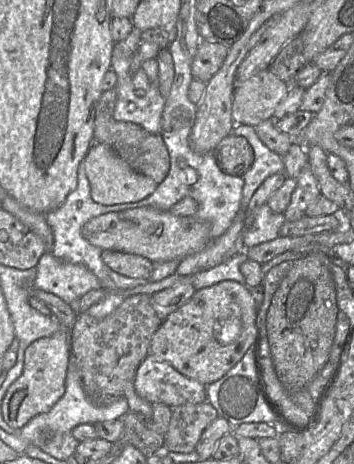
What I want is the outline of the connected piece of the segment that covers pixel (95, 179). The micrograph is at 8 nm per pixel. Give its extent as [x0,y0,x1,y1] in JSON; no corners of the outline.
[83,144,158,206]

